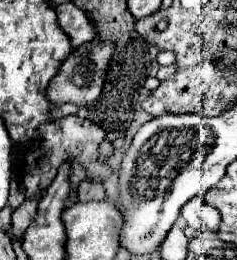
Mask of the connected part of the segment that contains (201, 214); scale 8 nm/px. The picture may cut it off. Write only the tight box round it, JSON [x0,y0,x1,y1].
[181,196,221,236]

